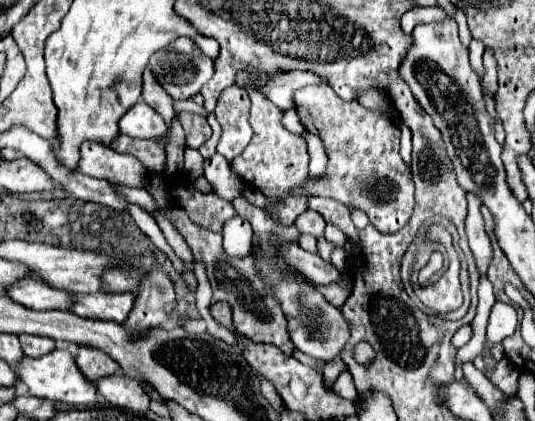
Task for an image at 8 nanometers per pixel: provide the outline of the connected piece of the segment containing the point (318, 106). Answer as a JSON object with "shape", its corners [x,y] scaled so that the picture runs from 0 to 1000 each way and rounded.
{"shape":[[[609,197],[557,211],[550,245],[572,311],[594,321],[613,363],[606,411],[572,425],[568,444],[579,463],[632,473],[677,496],[710,553],[744,553],[766,525],[774,496],[774,430],[748,373],[748,306],[733,278],[636,235]]]}

